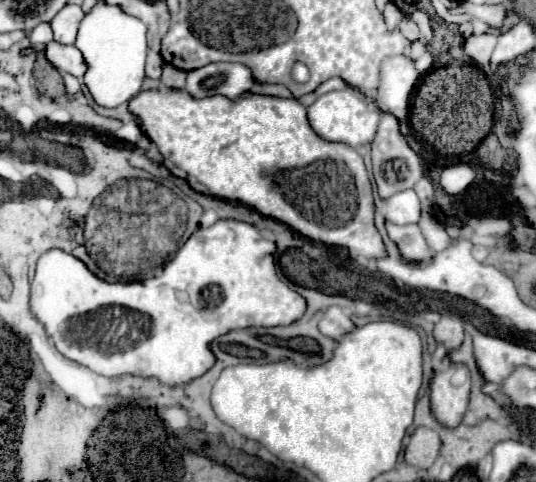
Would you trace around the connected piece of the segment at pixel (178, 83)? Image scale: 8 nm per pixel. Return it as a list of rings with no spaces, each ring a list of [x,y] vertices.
[[[163,65],[163,75],[161,75],[161,87],[165,89],[177,89],[177,87],[183,87],[185,85],[185,77],[187,73],[173,67],[173,65]]]

